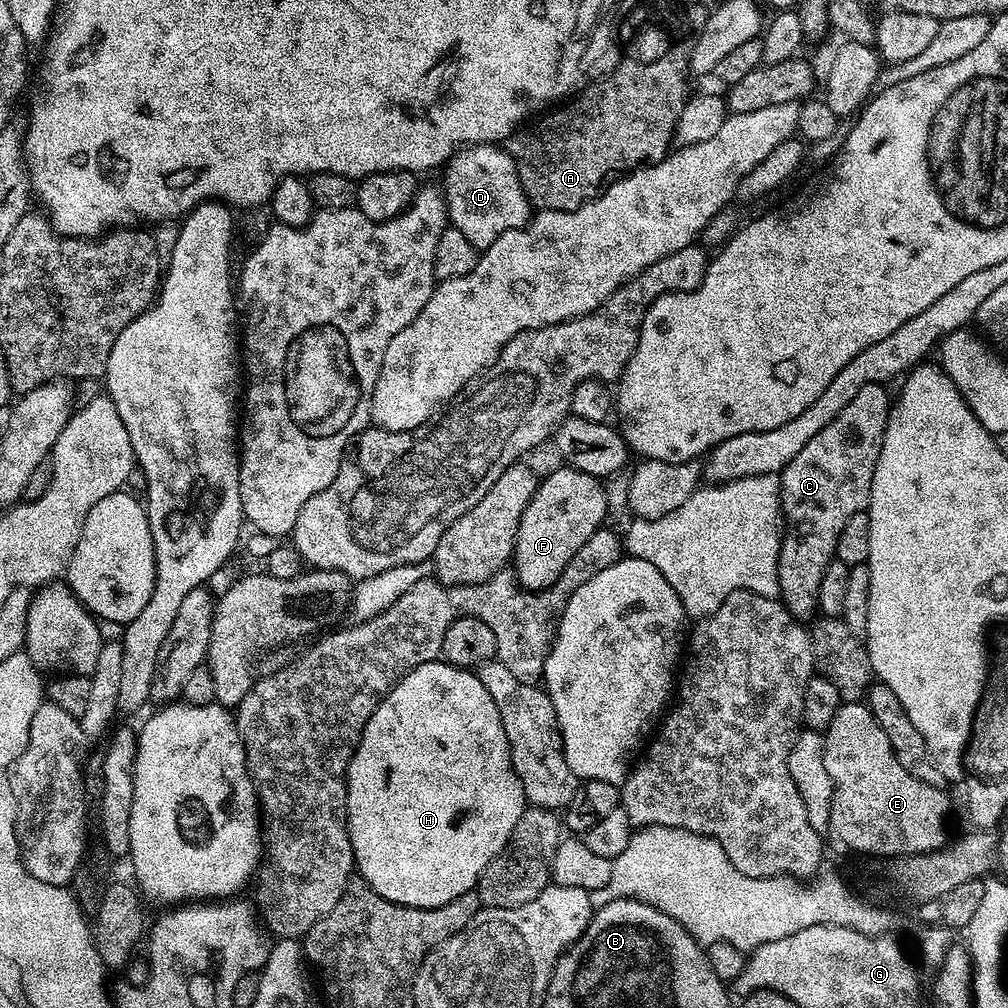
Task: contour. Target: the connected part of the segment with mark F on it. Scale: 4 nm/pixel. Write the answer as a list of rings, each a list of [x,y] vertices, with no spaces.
[[[560,466],[557,472],[550,473],[545,480],[543,477],[537,483],[534,498],[530,498],[530,506],[526,506],[518,526],[514,571],[520,587],[530,592],[541,592],[543,588],[549,588],[564,573],[570,558],[574,558],[574,554],[586,546],[586,538],[593,536],[607,521],[604,519],[608,516],[608,496],[600,484],[603,483],[597,477],[582,474],[576,468],[567,466]]]

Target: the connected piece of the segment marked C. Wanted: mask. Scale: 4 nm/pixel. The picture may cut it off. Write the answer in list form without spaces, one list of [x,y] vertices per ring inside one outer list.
[[[883,384],[862,386],[854,399],[830,426],[818,430],[794,458],[779,473],[780,478],[780,511],[786,527],[780,538],[780,553],[778,554],[778,586],[780,587],[779,599],[788,613],[797,620],[807,621],[811,612],[817,611],[816,599],[818,598],[818,585],[822,582],[822,574],[826,574],[826,566],[836,555],[838,534],[842,534],[842,526],[846,526],[849,518],[854,514],[865,511],[870,502],[870,490],[876,463],[882,450],[884,431],[888,425],[890,411],[889,389]]]

